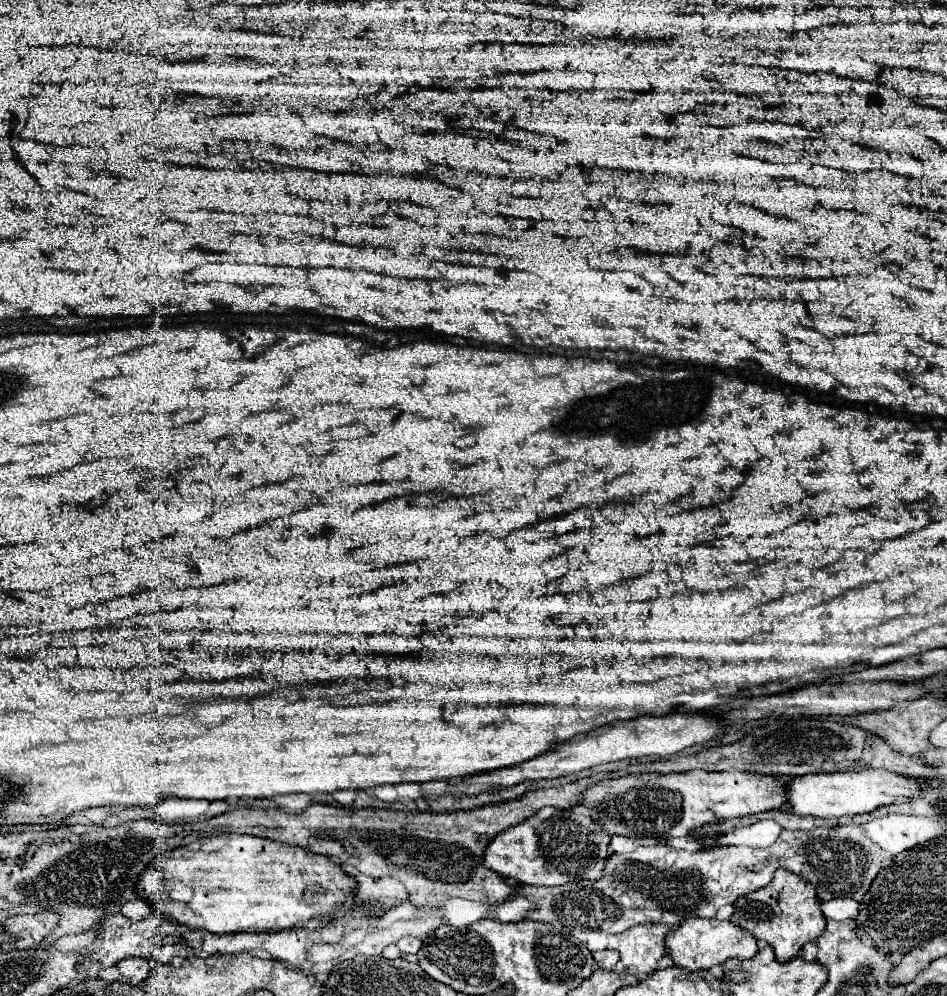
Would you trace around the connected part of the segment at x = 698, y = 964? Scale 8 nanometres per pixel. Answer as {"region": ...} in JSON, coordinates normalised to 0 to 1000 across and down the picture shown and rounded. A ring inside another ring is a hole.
{"region":[[[725,923],[715,933],[706,933],[706,937],[702,939],[702,949],[704,959],[711,963],[711,969],[723,975],[751,973],[753,969],[761,969],[772,961],[793,963],[801,955],[799,945],[789,935],[782,935],[782,931],[774,929],[772,925],[759,923]]]}

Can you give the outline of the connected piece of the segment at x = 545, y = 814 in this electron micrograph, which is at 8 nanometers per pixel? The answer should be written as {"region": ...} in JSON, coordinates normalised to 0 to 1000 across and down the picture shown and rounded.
{"region":[[[576,810],[571,816],[550,824],[550,828],[527,836],[512,852],[512,868],[529,881],[544,883],[552,889],[595,889],[605,883],[630,883],[643,860],[643,844],[645,840],[614,810]]]}

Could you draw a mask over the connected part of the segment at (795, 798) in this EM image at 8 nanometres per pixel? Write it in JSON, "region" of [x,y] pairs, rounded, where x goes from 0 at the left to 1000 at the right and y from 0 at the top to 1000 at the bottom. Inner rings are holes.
{"region":[[[911,772],[911,774],[882,774],[882,776],[852,776],[850,780],[835,780],[831,786],[831,806],[829,814],[850,820],[888,820],[918,816],[930,808],[951,806],[968,800],[973,786],[960,784],[951,778],[932,772]]]}

